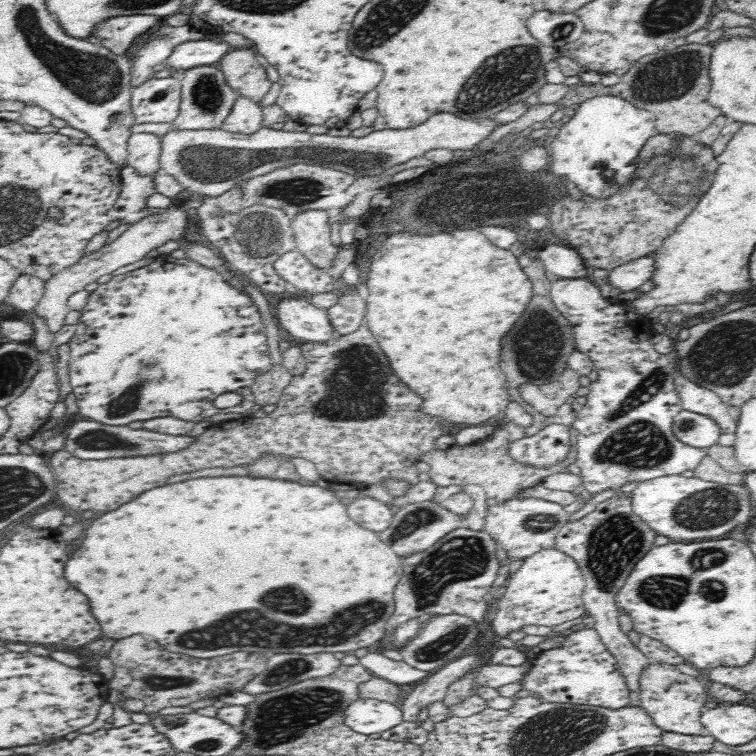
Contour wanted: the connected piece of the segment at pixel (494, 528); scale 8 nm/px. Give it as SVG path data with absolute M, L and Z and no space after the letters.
M515 498L506 502L492 505L486 514L485 532L488 536L506 551L505 563L518 562L530 558L540 550L555 546L555 538L558 528L568 522L570 514L563 506L555 502L540 500L539 498Z

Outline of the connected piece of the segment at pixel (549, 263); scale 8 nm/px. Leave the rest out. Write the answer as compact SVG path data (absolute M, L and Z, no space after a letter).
M548 245L539 249L538 259L543 267L552 272L558 279L583 279L591 277L588 268L581 256L566 245Z

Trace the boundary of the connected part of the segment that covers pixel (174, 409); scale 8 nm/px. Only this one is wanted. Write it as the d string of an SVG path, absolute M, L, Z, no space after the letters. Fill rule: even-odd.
M160 254L147 266L113 276L110 282L99 284L98 288L90 293L86 306L82 308L76 331L68 344L70 345L69 376L79 413L110 426L124 426L134 422L134 420L145 421L156 417L178 417L182 420L198 423L203 418L218 414L218 412L244 413L255 404L251 384L255 378L268 372L272 366L262 317L260 317L258 307L255 306L250 295L246 295L244 291L232 286L227 275L221 274L214 268L206 267L186 257L167 258L165 254ZM225 392L237 392L243 396L243 401L238 406L219 409L214 404L214 400Z

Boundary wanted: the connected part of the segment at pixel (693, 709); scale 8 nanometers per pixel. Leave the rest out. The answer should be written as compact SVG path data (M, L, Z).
M651 661L640 673L640 704L654 723L663 731L680 734L702 735L705 733L700 718L704 705L712 699L707 688L702 687L696 678L683 674L674 665Z

